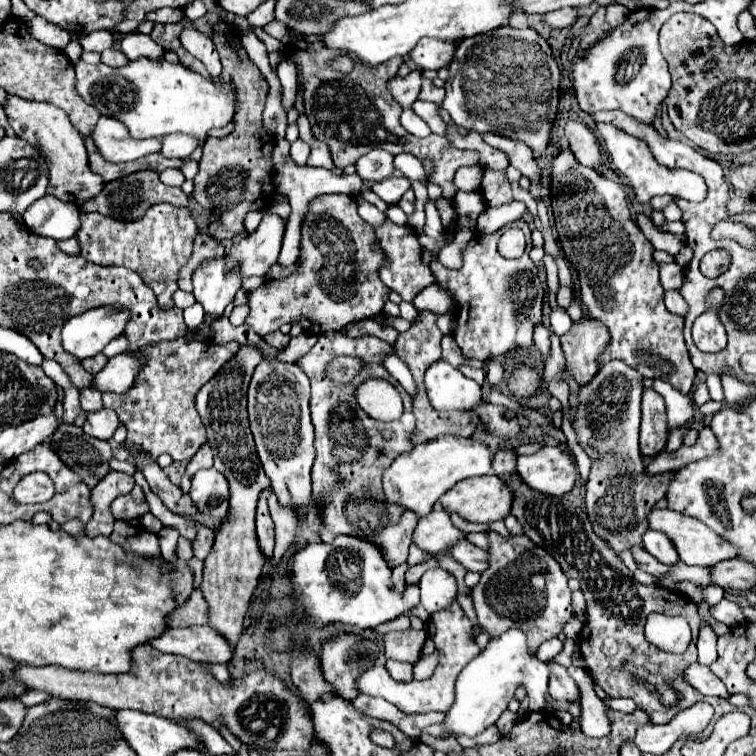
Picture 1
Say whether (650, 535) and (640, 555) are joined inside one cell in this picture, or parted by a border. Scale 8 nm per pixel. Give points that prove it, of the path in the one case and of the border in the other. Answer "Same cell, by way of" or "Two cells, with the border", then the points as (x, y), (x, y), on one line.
Two cells, with the border (642, 546), (645, 550), (647, 550), (647, 552), (649, 552), (649, 554), (652, 554), (662, 565), (669, 565), (670, 567)

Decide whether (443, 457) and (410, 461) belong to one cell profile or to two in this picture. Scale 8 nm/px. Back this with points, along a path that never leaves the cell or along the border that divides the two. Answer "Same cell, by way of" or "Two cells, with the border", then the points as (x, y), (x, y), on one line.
Same cell, by way of (425, 467)

